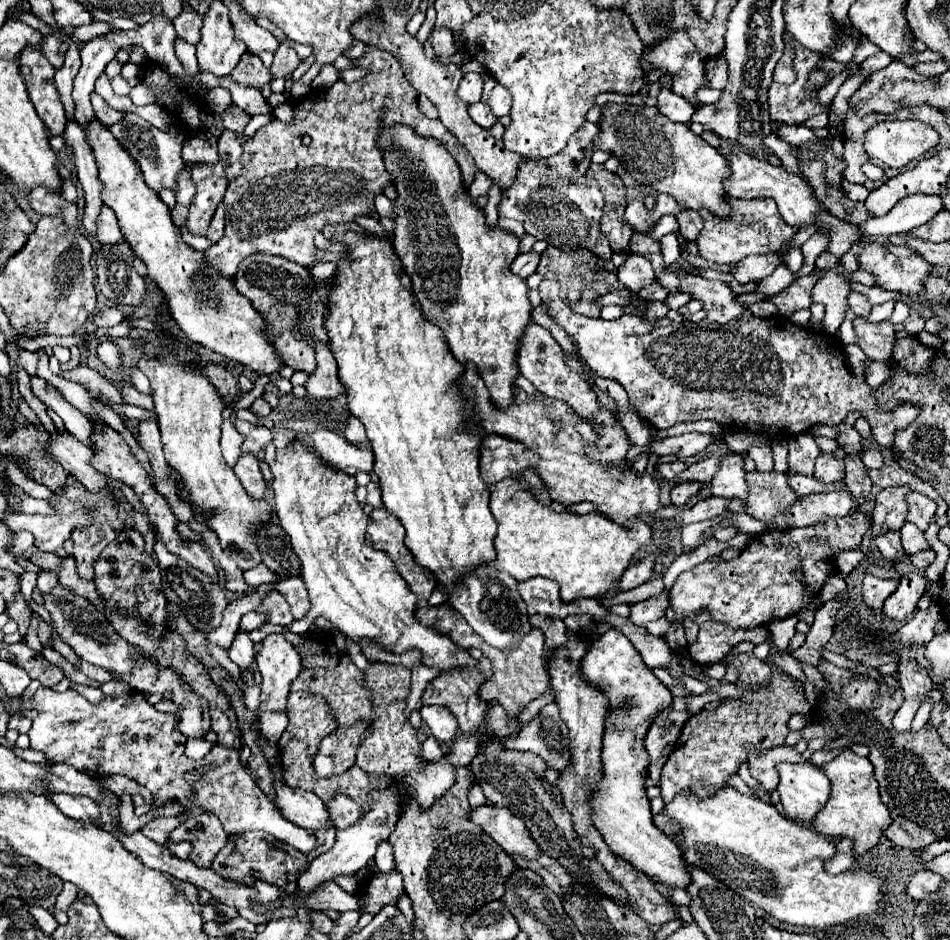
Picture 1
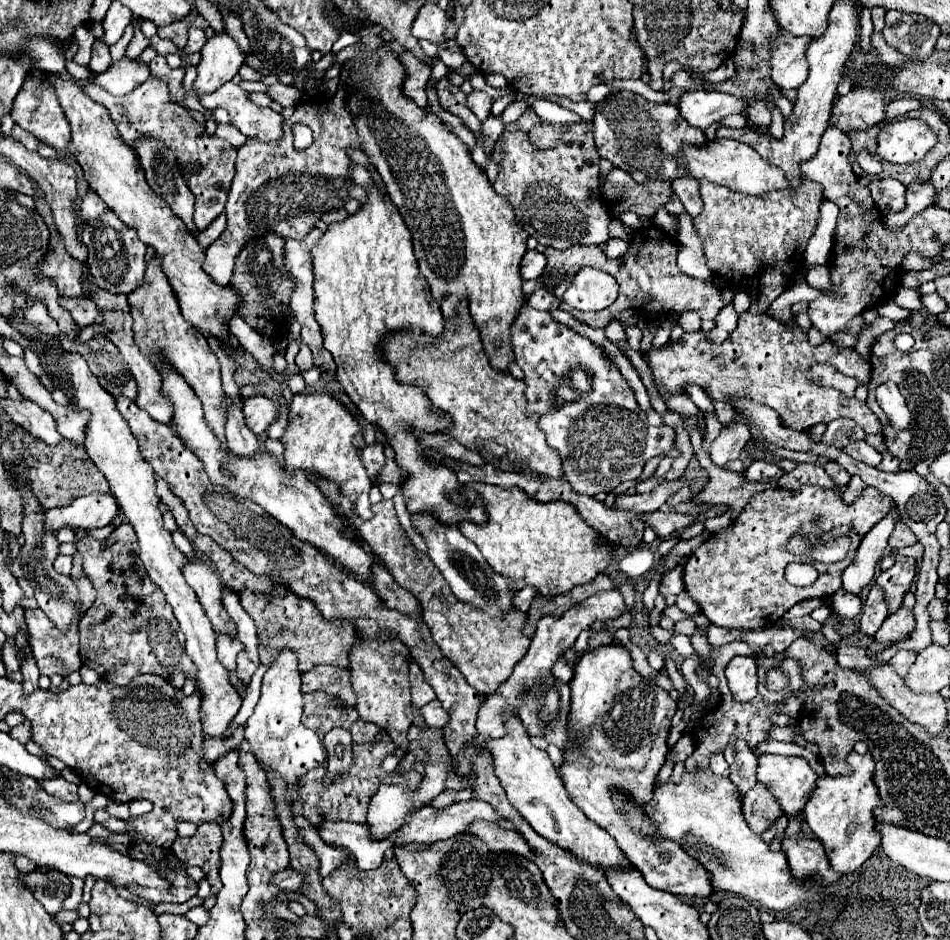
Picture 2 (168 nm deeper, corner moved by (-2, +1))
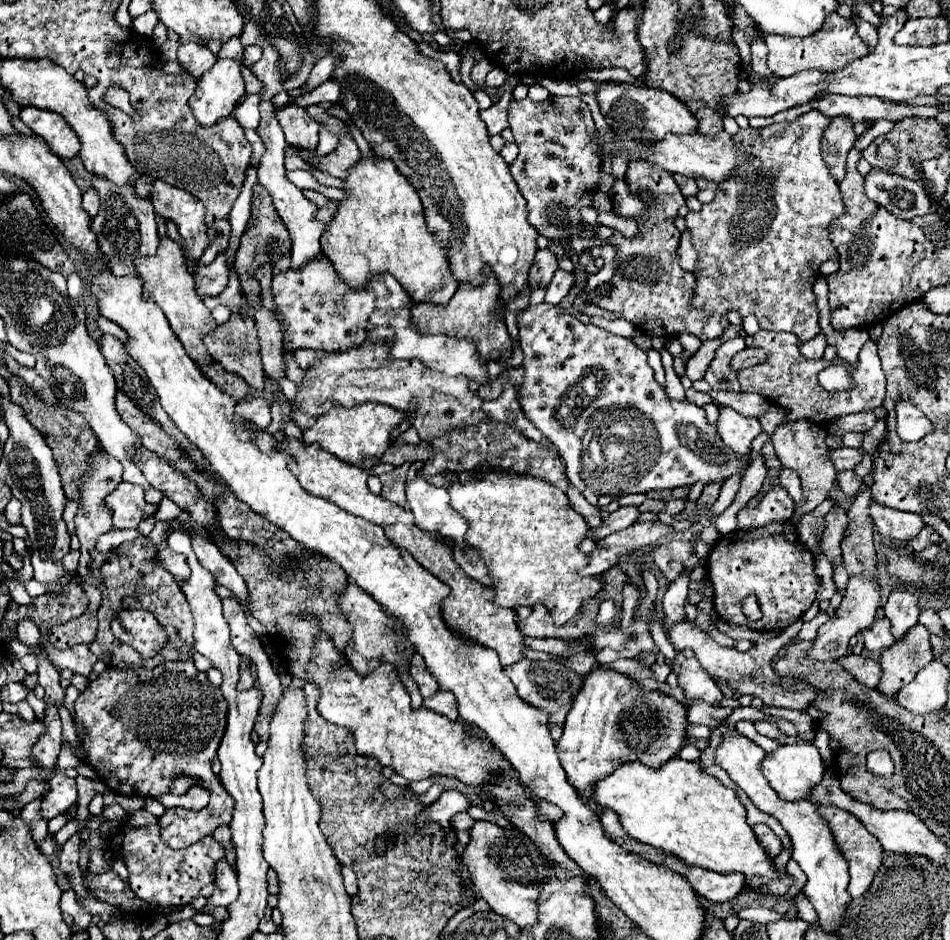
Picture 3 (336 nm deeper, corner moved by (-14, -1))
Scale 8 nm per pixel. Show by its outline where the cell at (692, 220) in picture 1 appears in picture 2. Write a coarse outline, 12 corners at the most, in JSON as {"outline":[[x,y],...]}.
{"outline":[[695,177],[675,179],[673,191],[687,215],[695,219],[703,203]]}

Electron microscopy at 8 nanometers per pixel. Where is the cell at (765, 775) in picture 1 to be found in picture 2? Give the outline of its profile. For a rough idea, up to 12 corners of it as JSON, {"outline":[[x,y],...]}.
{"outline":[[757,783],[743,797],[743,815],[763,833],[781,815],[769,787]]}

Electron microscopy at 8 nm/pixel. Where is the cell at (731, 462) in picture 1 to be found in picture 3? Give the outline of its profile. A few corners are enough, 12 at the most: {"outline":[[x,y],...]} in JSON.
{"outline":[[719,409],[717,431],[737,455],[763,431],[735,409]]}

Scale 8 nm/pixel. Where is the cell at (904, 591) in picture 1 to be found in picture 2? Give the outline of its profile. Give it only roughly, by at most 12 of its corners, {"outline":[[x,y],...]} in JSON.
{"outline":[[901,605],[891,613],[875,641],[903,641],[915,629],[913,611]]}

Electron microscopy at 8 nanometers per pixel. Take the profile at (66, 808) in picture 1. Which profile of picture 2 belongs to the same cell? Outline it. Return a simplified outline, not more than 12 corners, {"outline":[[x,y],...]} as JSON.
{"outline":[[63,777],[43,781],[49,795],[77,801],[77,785]]}

